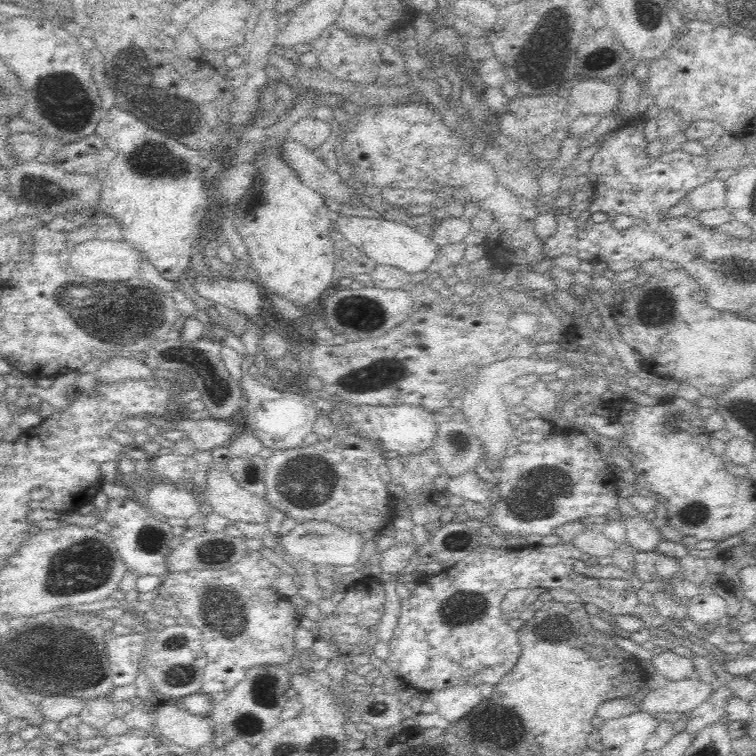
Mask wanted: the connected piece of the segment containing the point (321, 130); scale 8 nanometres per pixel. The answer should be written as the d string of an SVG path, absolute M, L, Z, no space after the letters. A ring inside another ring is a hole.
M310 116L292 126L287 136L316 153L326 140L333 137L333 130L334 124L332 122L314 119Z

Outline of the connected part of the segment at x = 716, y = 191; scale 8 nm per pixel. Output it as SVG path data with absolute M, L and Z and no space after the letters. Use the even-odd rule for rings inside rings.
M715 178L708 180L706 184L686 194L681 202L688 204L698 213L723 208L726 205L726 182Z

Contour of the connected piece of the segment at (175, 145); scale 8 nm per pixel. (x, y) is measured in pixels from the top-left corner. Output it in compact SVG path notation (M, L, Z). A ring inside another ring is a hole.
M116 107L106 112L102 118L102 121L99 123L99 126L96 127L95 135L100 136L100 139L104 140L104 143L108 146L108 148L114 151L117 155L113 164L101 174L101 181L103 183L99 196L99 204L97 207L99 213L105 216L114 216L114 220L112 221L122 226L121 232L123 235L123 240L126 240L128 243L134 245L134 248L136 248L140 254L144 254L144 256L146 256L144 259L152 262L162 277L166 278L166 280L173 280L174 282L178 279L184 278L184 274L186 274L188 266L190 266L190 258L192 258L192 242L199 237L202 226L206 222L208 210L210 208L210 198L207 192L207 187L205 186L204 170L211 166L211 156L204 151L202 152L200 150L191 150L190 148L186 148L184 144L180 144L180 142L177 142L170 137L166 138L164 134L154 131L142 120L139 120L134 114Z

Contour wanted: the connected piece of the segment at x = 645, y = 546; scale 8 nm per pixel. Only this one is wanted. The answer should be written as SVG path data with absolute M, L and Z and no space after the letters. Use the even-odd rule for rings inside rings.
M643 515L624 516L625 540L635 552L655 551L662 538L661 531Z

